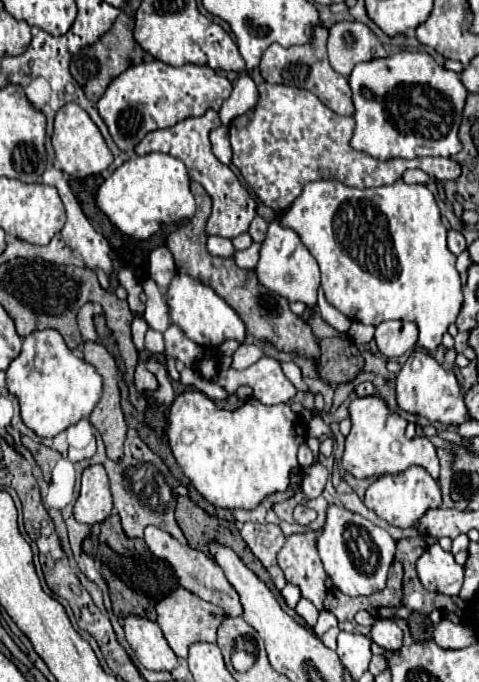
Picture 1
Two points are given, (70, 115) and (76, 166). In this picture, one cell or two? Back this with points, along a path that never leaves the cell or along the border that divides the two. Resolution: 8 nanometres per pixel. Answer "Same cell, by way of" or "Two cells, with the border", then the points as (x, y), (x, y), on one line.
Same cell, by way of (72, 141)

